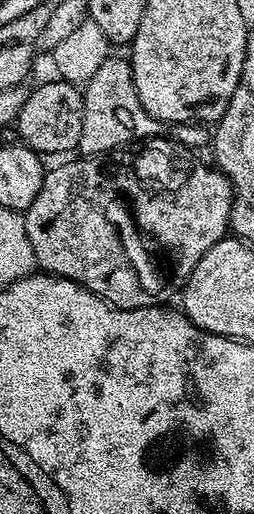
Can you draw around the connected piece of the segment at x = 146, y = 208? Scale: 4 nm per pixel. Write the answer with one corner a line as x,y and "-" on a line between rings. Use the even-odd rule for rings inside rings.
157,135
145,140
139,147
132,147
127,151
117,152
115,155
104,155
99,159
80,159
84,161
68,161
65,165
58,166
57,169
49,168
44,175
42,191
38,191
34,203
30,203
30,207
24,213
26,235
30,235
30,247
34,247
37,266
43,272
51,273
53,277
65,277
86,287
94,295
98,295
103,301
109,301
119,309
137,309
171,302
171,297
175,293
177,296
183,290
189,275
202,259
202,255
206,255
206,251
210,251
210,247
214,247
214,243
221,241
229,232
233,195
232,184
228,182
228,176
211,164
208,166
195,161
188,154
191,152
181,151
177,142
172,141
167,141
164,135

